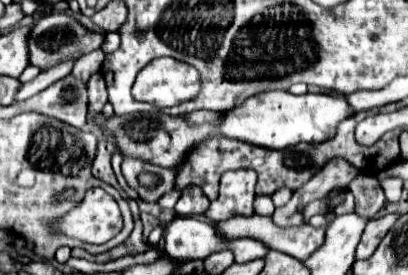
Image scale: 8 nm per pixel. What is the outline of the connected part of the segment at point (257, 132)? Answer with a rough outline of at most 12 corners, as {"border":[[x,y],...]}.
{"border":[[269,90],[227,112],[221,134],[283,150],[331,140],[345,96]]}

